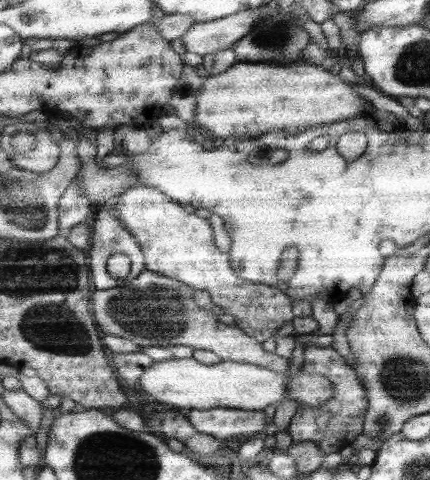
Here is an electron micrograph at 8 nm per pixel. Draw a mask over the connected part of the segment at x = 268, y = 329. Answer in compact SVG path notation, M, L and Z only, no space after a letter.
M143 185L131 187L125 195L111 199L107 203L107 207L115 211L115 217L123 223L123 227L127 227L131 233L137 235L135 239L139 241L139 245L143 247L143 255L147 257L147 271L155 271L159 275L179 279L181 283L187 283L195 291L207 291L211 295L213 305L223 307L225 315L233 317L237 321L235 327L239 327L247 335L251 335L263 343L263 341L271 339L283 325L293 325L293 319L295 319L293 303L295 301L291 299L291 295L287 295L285 291L281 291L277 287L245 281L231 265L231 253L223 253L219 249L219 245L215 243L209 219L203 219L195 213L187 213L187 209L183 205L175 203L171 197L163 195L161 191L157 191L153 187L143 187Z

